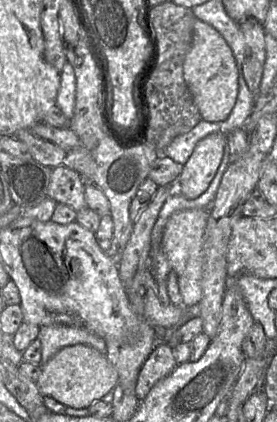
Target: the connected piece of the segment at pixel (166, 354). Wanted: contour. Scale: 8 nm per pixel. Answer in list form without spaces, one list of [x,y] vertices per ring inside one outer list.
[[[159,341],[145,361],[138,376],[135,393],[140,402],[158,381],[174,370],[176,365],[173,347],[164,341]]]

